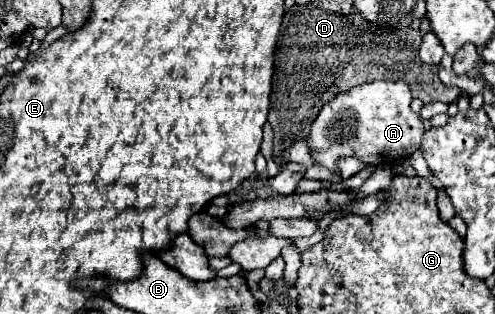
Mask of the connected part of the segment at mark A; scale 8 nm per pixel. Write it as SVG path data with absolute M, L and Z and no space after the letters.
M375 80L339 94L321 110L321 116L313 122L307 138L315 164L335 172L341 156L355 156L373 166L411 156L419 150L421 134L425 132L421 116L411 110L411 100L409 86L405 86L405 82L391 80Z

